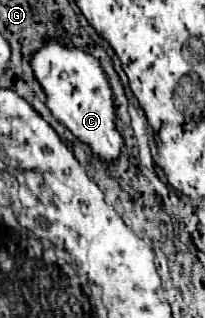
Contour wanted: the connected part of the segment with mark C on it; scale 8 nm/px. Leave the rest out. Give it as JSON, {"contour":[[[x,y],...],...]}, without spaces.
{"contour":[[[49,39],[31,55],[31,67],[35,81],[45,91],[47,107],[53,117],[59,119],[81,143],[89,145],[101,161],[115,161],[121,155],[123,137],[117,131],[115,95],[101,61],[79,47],[61,45],[57,39]]]}

